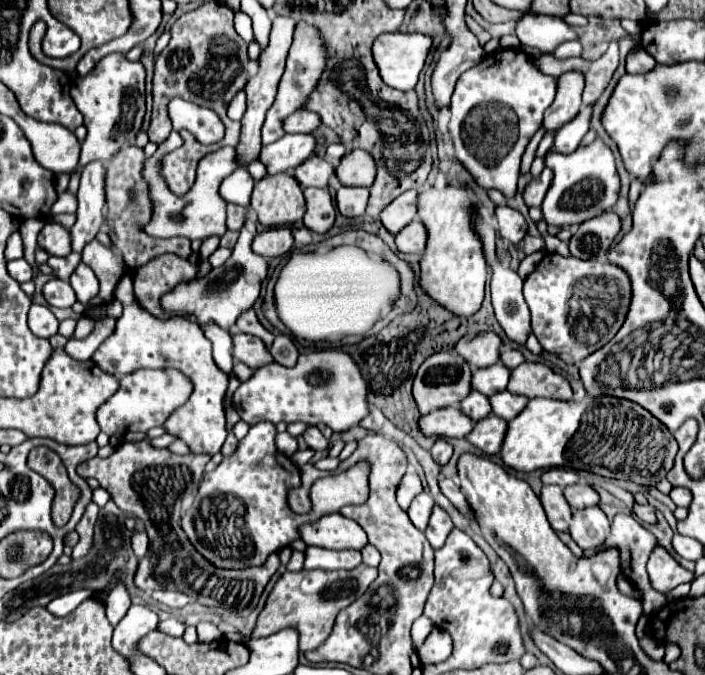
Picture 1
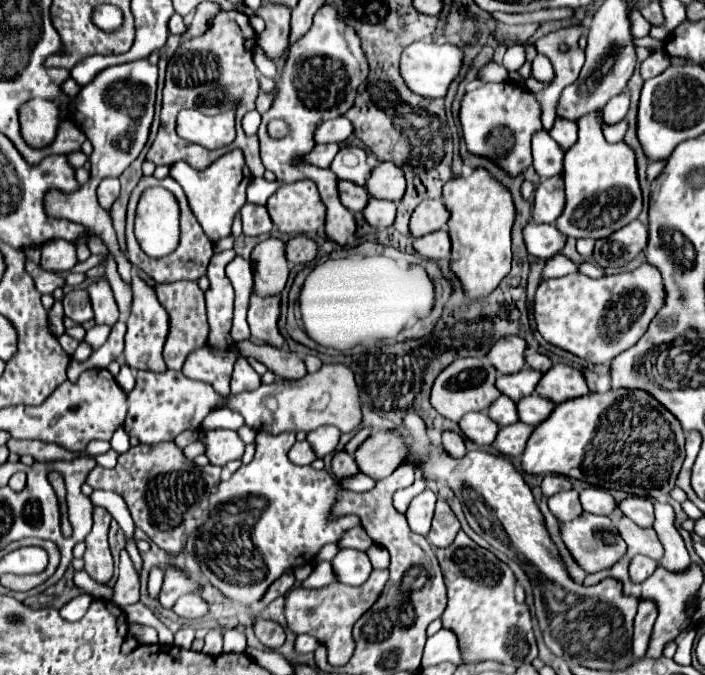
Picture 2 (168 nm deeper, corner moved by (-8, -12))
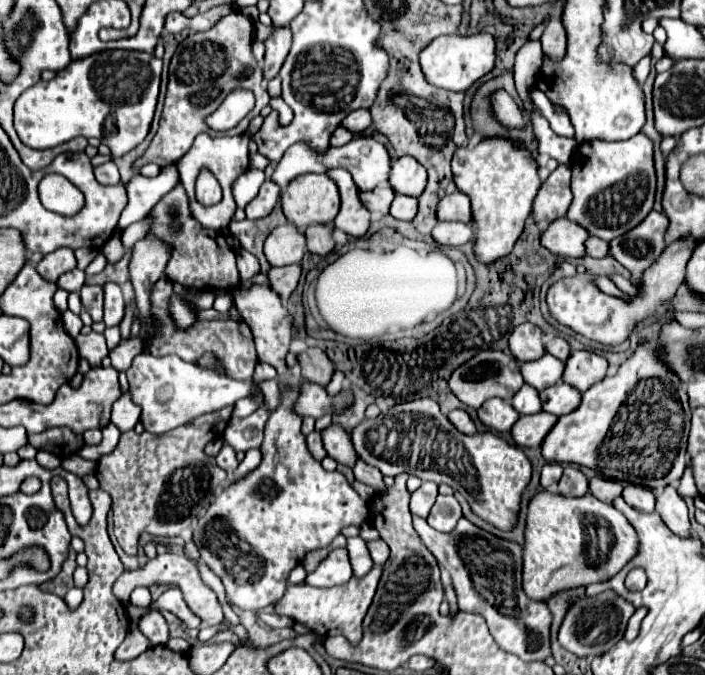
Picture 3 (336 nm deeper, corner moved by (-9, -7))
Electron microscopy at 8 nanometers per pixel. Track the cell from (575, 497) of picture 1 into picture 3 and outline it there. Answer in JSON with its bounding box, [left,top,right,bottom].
[589,477,623,503]

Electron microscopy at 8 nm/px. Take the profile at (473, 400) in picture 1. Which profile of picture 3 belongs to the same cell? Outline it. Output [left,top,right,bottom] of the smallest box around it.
[511,385,541,415]

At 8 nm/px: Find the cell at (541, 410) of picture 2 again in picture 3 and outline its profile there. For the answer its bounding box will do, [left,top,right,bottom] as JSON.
[539,383,581,417]

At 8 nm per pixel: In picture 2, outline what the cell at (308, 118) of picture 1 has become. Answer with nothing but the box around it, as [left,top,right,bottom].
[316,116,352,144]

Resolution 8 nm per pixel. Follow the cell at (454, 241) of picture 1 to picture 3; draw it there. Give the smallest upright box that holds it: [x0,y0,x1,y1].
[453,139,541,265]

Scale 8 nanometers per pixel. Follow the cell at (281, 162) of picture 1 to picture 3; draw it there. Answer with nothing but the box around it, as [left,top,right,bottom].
[331,127,353,147]

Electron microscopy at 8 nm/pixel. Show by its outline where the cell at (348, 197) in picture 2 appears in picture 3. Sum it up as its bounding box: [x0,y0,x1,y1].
[359,185,395,213]

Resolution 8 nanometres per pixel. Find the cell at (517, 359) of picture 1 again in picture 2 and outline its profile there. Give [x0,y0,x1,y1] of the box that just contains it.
[526,352,552,372]

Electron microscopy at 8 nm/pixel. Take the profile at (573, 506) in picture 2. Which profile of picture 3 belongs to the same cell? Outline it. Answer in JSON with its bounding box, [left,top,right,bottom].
[557,467,589,497]

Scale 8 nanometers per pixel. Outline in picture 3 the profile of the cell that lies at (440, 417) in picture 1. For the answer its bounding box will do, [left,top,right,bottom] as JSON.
[477,397,519,433]

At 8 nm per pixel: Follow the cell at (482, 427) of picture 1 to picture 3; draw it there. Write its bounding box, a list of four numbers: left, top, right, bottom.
[511,413,557,449]

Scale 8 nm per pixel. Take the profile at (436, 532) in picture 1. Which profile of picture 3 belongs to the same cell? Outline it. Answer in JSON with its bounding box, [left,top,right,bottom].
[427,495,461,533]

